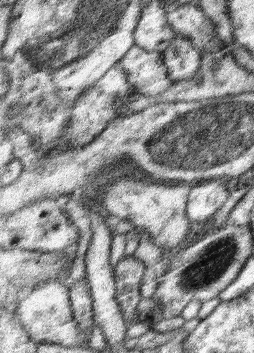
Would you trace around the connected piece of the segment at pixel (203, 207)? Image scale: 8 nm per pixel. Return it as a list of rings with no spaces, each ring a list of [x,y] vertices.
[[[222,180],[204,182],[193,188],[188,206],[188,215],[192,221],[209,225],[214,214],[228,202],[230,190]]]

